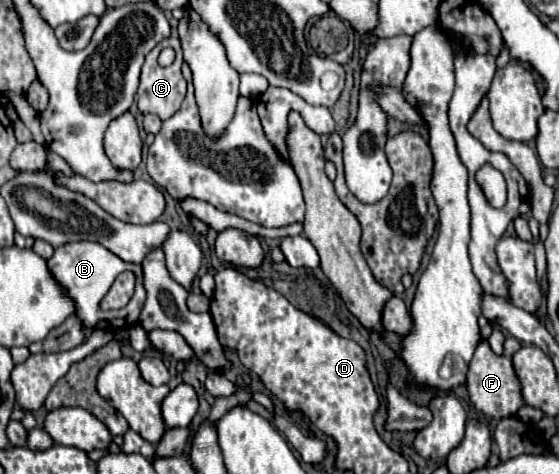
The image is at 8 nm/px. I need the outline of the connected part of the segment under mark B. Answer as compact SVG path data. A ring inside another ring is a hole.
M80 240L80 242L72 242L72 244L62 244L60 248L56 248L54 256L48 260L48 268L54 274L54 278L66 288L68 296L76 302L76 314L84 322L86 328L120 330L120 328L112 328L114 320L122 320L128 326L138 322L142 306L144 306L144 296L146 296L140 264L128 264L128 262L120 260L116 254L108 252L108 248L104 248L102 244L96 244L92 240ZM124 270L132 270L136 274L136 290L134 290L132 300L120 310L106 310L106 312L100 310L100 306L98 306L100 300L106 296L106 292L110 290L116 276Z

